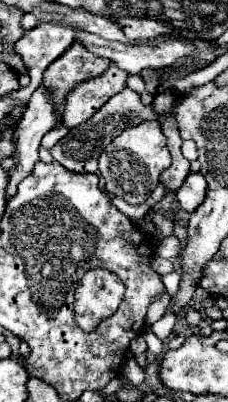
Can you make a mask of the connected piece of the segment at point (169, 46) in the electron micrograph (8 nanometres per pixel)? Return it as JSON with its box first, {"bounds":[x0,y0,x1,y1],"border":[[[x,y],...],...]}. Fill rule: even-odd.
{"bounds":[77,31,193,73],"border":[[[77,31],[77,41],[83,47],[87,47],[87,51],[91,51],[93,55],[107,57],[127,73],[141,73],[143,69],[149,69],[149,67],[161,69],[193,53],[193,45],[177,37],[157,45],[147,41],[139,45],[125,45],[117,41],[105,41],[87,31]]]}

